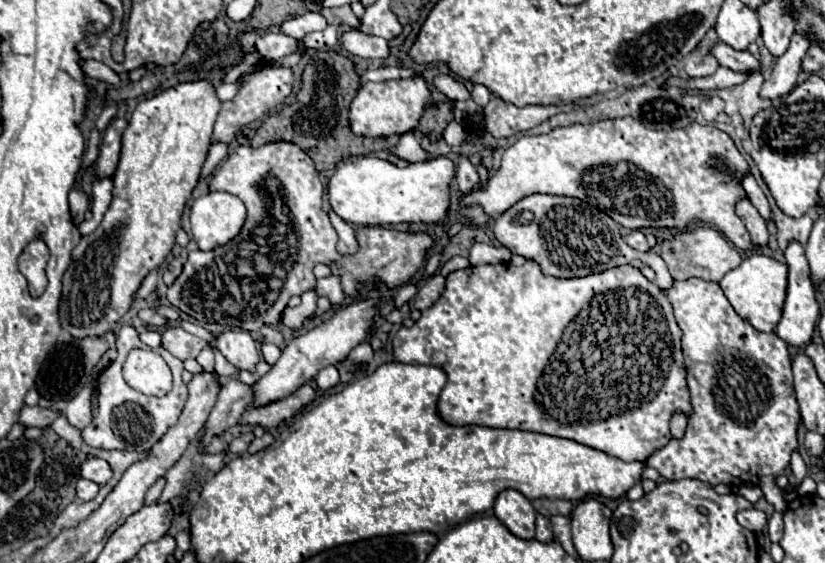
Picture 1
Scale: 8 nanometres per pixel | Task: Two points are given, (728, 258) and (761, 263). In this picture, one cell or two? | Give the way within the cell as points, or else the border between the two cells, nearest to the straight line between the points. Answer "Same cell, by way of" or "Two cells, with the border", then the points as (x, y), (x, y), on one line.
Two cells, with the border (720, 283), (720, 280), (730, 270), (734, 270), (734, 268), (740, 266), (742, 260), (744, 259), (744, 256)

